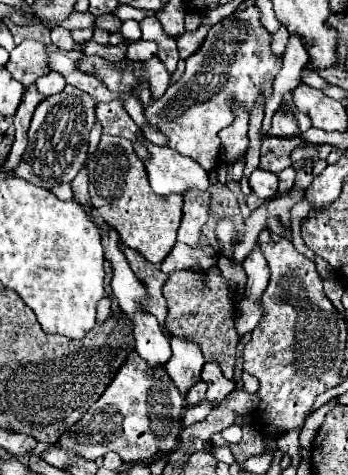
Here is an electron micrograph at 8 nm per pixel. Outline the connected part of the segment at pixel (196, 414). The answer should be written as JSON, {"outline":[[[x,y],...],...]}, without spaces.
{"outline":[[[204,400],[204,402],[200,402],[198,406],[188,406],[188,408],[184,410],[182,424],[184,424],[184,426],[190,426],[190,424],[194,424],[194,422],[198,422],[198,420],[206,418],[206,414],[208,414],[210,410],[212,410],[212,404],[208,404],[206,400]]]}

